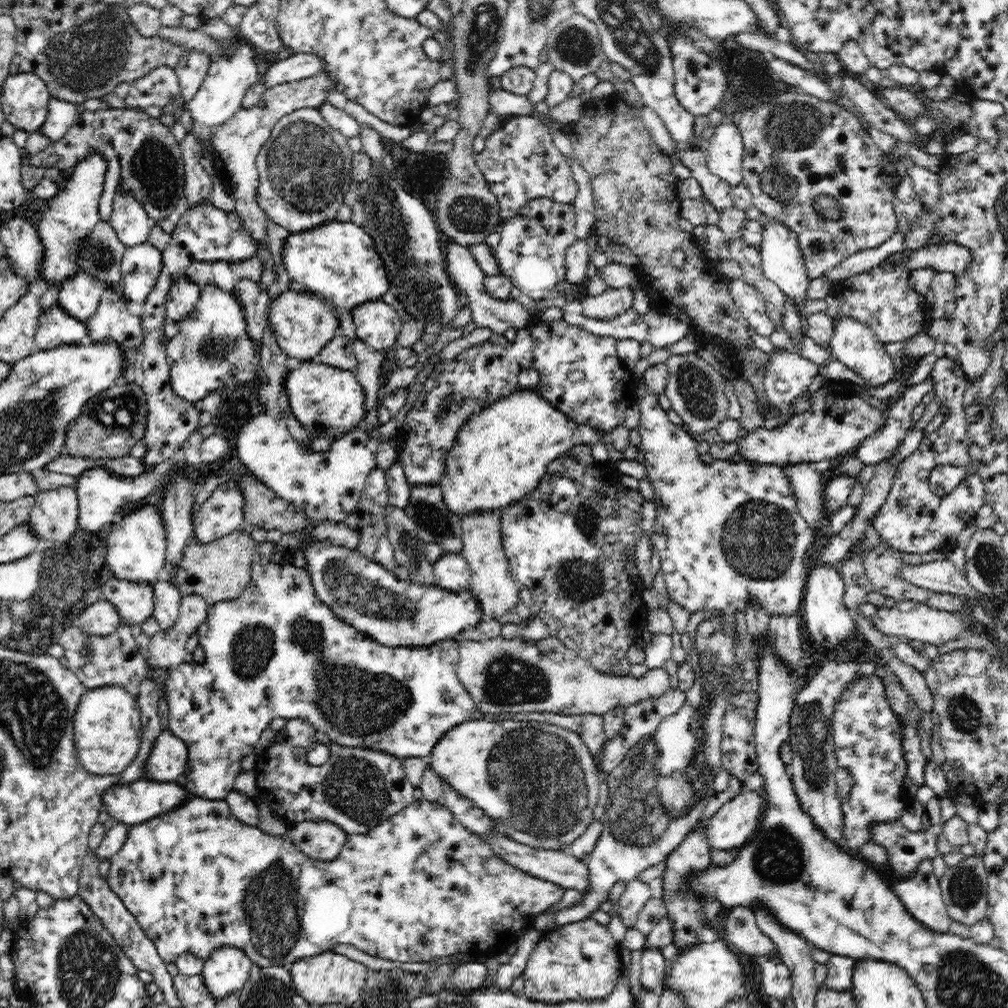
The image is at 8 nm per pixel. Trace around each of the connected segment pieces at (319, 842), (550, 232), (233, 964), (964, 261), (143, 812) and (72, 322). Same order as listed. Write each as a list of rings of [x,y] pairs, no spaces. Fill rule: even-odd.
[[[300,822],[288,826],[286,834],[300,852],[322,861],[338,857],[347,838],[340,827],[328,822]]]
[[[550,198],[528,202],[506,224],[501,225],[501,239],[494,249],[498,271],[508,276],[522,294],[547,305],[567,282],[566,248],[579,238],[574,233],[576,211],[571,204],[558,204]]]
[[[218,948],[203,962],[201,979],[207,995],[220,1002],[232,994],[239,994],[248,978],[253,964],[237,948]]]
[[[949,242],[944,246],[925,246],[910,252],[908,269],[930,266],[937,272],[948,272],[955,277],[965,274],[971,266],[970,249],[958,243]]]
[[[145,779],[130,782],[130,784],[120,784],[108,786],[101,794],[102,805],[108,813],[108,817],[118,824],[124,825],[144,825],[150,818],[156,818],[158,814],[164,814],[176,806],[182,804],[182,800],[190,795],[186,788],[182,788],[174,783],[158,783],[146,781]]]
[[[55,306],[50,312],[40,316],[38,330],[35,334],[37,350],[90,344],[92,343],[88,337],[88,328],[80,321],[66,315],[60,307]]]

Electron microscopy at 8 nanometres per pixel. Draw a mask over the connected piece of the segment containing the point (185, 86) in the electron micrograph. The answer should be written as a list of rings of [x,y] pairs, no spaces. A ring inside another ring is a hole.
[[[188,49],[184,52],[180,65],[175,69],[180,87],[181,100],[187,105],[194,93],[200,88],[208,68],[210,68],[210,58],[201,52]]]

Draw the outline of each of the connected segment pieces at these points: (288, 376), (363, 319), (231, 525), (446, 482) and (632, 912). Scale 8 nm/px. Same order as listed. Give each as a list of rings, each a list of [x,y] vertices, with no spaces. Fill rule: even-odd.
[[[302,361],[298,368],[286,370],[283,380],[284,397],[291,415],[310,435],[334,440],[360,424],[364,406],[364,392],[354,372],[336,366]]]
[[[369,301],[358,305],[351,310],[351,316],[354,319],[357,330],[356,335],[362,342],[372,350],[388,350],[392,347],[400,334],[400,327],[402,326],[402,317],[390,305],[383,301]]]
[[[233,482],[218,486],[195,513],[192,538],[198,545],[208,545],[232,531],[239,530],[243,520],[243,498]]]
[[[515,393],[510,399],[496,402],[487,410],[476,414],[460,428],[446,458],[444,474],[437,484],[442,489],[445,507],[456,516],[499,512],[534,490],[541,482],[547,466],[556,457],[567,453],[573,446],[586,444],[591,447],[598,442],[603,442],[610,461],[615,462],[623,458],[622,453],[617,451],[612,443],[602,439],[596,429],[588,425],[574,424],[574,421],[554,411],[548,401],[544,402],[544,399],[534,393]]]
[[[638,879],[628,882],[626,890],[616,902],[619,905],[622,922],[627,927],[634,927],[638,913],[651,898],[652,890],[648,884]]]

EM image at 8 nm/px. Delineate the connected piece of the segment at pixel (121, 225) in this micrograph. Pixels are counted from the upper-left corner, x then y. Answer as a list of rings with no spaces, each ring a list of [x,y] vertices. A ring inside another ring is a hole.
[[[116,189],[114,210],[108,223],[114,229],[118,240],[127,248],[132,248],[148,242],[150,230],[154,228],[156,221],[147,215],[135,198]]]

